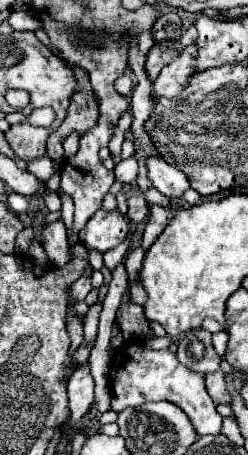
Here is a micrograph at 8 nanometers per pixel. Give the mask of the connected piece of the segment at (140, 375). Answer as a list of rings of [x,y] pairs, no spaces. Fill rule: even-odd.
[[[125,342],[113,354],[109,386],[113,392],[111,408],[115,412],[121,412],[125,408],[135,408],[137,404],[145,404],[145,402],[167,400],[177,404],[189,416],[199,436],[219,434],[223,428],[221,416],[215,410],[215,402],[207,394],[203,374],[191,372],[177,360],[175,354],[167,350],[149,350],[139,342]]]

